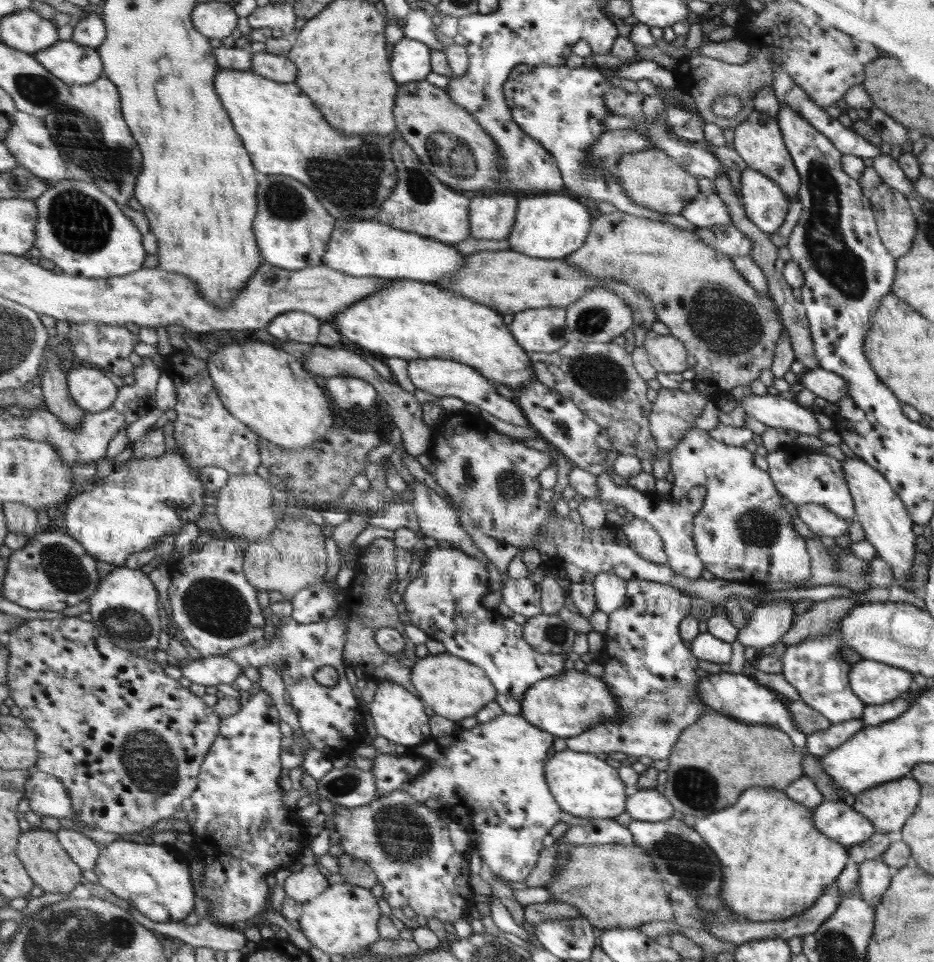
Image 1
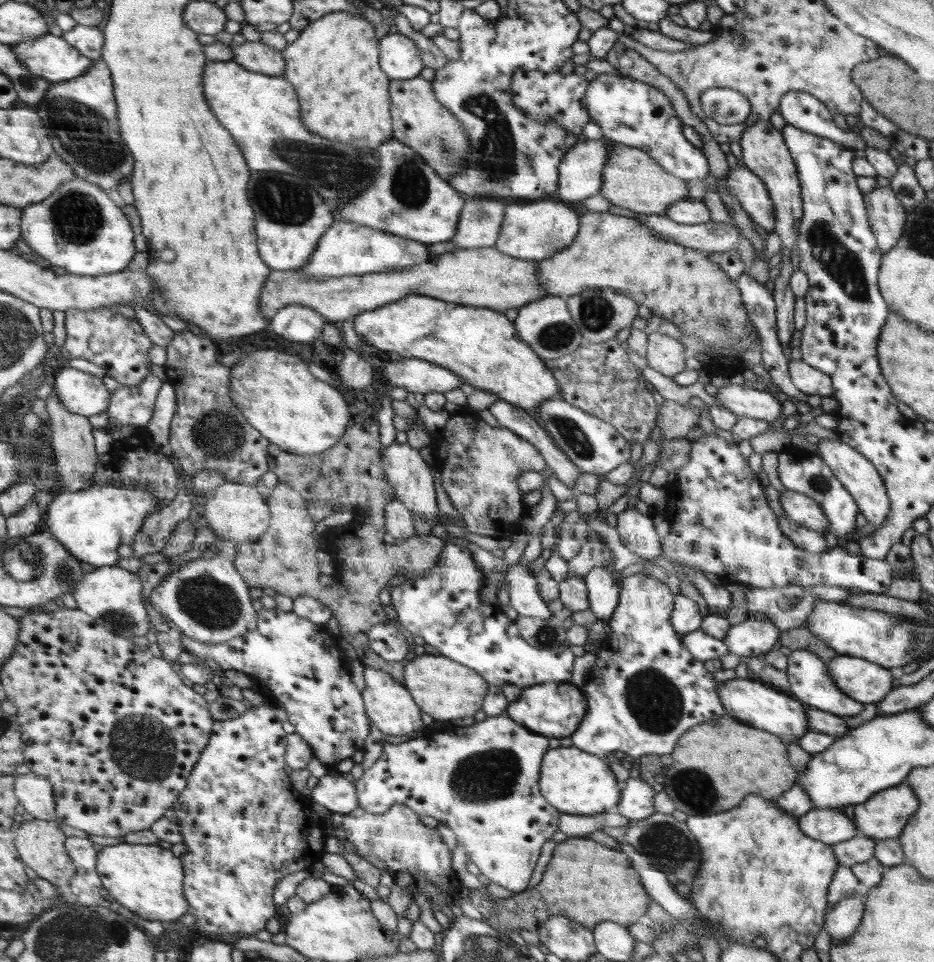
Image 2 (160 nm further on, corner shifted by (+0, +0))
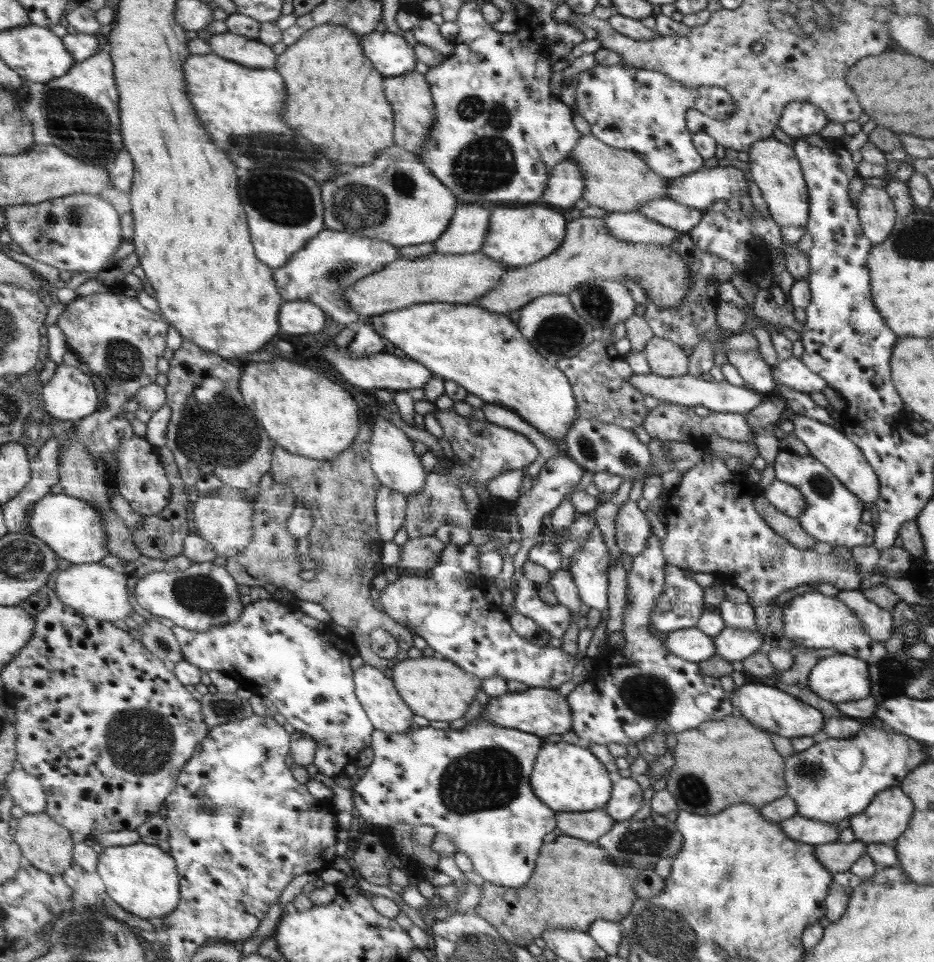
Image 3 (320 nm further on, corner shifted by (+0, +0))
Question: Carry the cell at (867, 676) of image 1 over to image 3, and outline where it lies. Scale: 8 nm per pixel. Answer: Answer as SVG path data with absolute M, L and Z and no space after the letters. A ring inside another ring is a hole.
M846 653L825 657L820 659L810 671L807 686L814 698L820 697L821 700L833 704L860 700L872 696L872 692L874 692L869 675L870 668L872 666L863 659L854 658Z

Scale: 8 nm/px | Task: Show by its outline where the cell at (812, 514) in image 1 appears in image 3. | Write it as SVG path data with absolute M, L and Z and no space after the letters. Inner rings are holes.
M774 480L763 491L763 497L779 512L792 518L802 517L809 505L806 496L800 493L798 487L780 480Z

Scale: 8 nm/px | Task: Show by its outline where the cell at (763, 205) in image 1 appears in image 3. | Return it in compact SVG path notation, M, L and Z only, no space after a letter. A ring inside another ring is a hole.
M733 166L703 167L668 181L665 197L698 209L708 210L720 198L749 196L745 172Z

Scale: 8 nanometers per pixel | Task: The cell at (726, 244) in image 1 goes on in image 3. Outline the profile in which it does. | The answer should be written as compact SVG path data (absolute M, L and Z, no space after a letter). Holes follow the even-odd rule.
M635 210L609 212L603 218L606 219L607 230L610 230L616 239L630 243L655 243L669 246L678 242L682 236L690 234L688 231L680 233L679 230L668 228Z

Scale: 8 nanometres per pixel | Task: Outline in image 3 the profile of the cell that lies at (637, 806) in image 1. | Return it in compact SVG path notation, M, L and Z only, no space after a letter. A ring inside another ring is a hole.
M618 777L611 800L605 806L605 811L616 821L623 821L634 816L643 803L643 791L640 785L631 777Z

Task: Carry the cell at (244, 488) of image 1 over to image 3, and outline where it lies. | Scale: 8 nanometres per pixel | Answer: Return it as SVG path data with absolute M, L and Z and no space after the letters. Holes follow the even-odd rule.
M224 485L217 493L200 497L192 508L193 523L197 529L197 535L202 535L205 540L212 543L219 556L238 556L242 549L246 549L254 538L254 526L252 512L248 500L240 496L240 489L230 485Z

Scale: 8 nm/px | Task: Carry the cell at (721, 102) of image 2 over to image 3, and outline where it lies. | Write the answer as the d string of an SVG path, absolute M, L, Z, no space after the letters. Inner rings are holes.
M597 64L578 77L578 113L590 124L590 132L608 146L642 155L664 178L684 177L704 167L705 158L696 150L694 134L687 129L689 111L728 120L736 110L736 101L721 87L690 89L657 70Z

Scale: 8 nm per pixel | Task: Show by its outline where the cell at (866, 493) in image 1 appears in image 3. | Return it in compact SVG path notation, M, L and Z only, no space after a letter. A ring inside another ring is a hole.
M791 415L791 421L794 423L795 438L802 441L808 448L809 454L820 460L824 466L832 472L832 475L839 480L852 494L856 494L866 506L876 505L881 497L881 484L875 468L868 463L866 455L863 454L858 446L855 446L843 431L835 430L835 427L828 423L817 421L800 415Z

